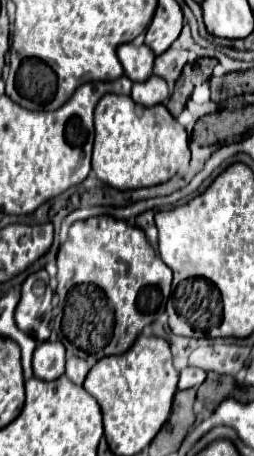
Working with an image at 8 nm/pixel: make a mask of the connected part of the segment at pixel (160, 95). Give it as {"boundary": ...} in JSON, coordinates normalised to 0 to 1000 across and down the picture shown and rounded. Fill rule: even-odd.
{"boundary":[[[614,164],[583,169],[583,178],[520,186],[520,217],[551,230],[575,230],[575,235],[646,226],[661,217],[661,208],[669,208],[661,182]]]}

